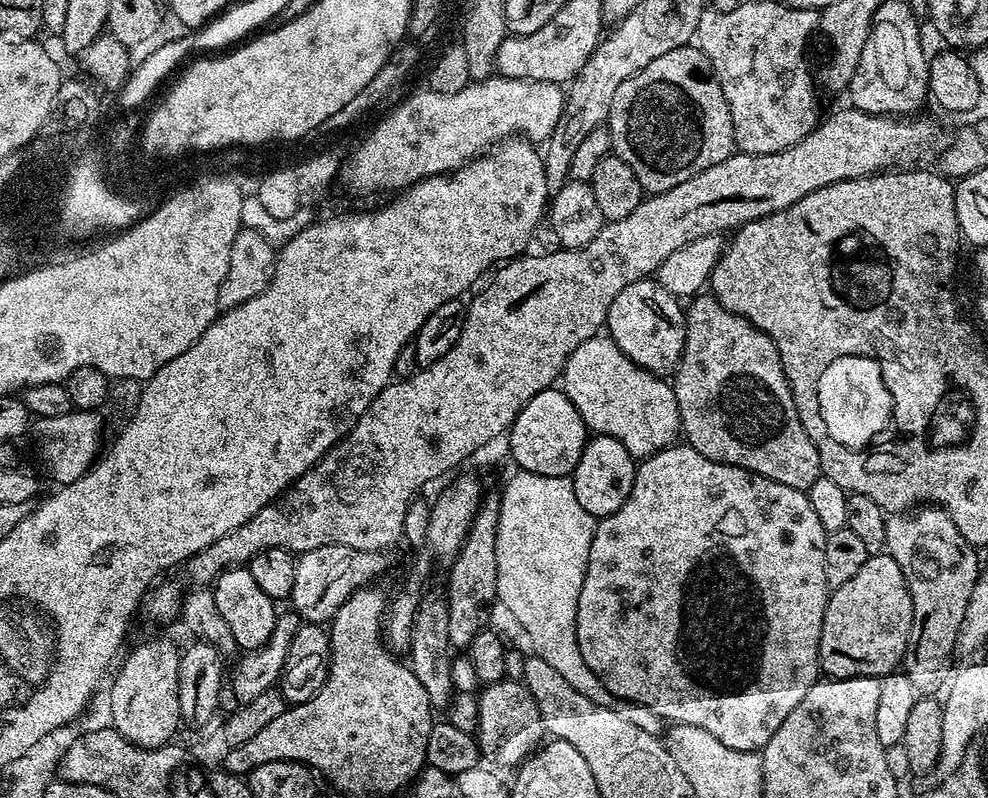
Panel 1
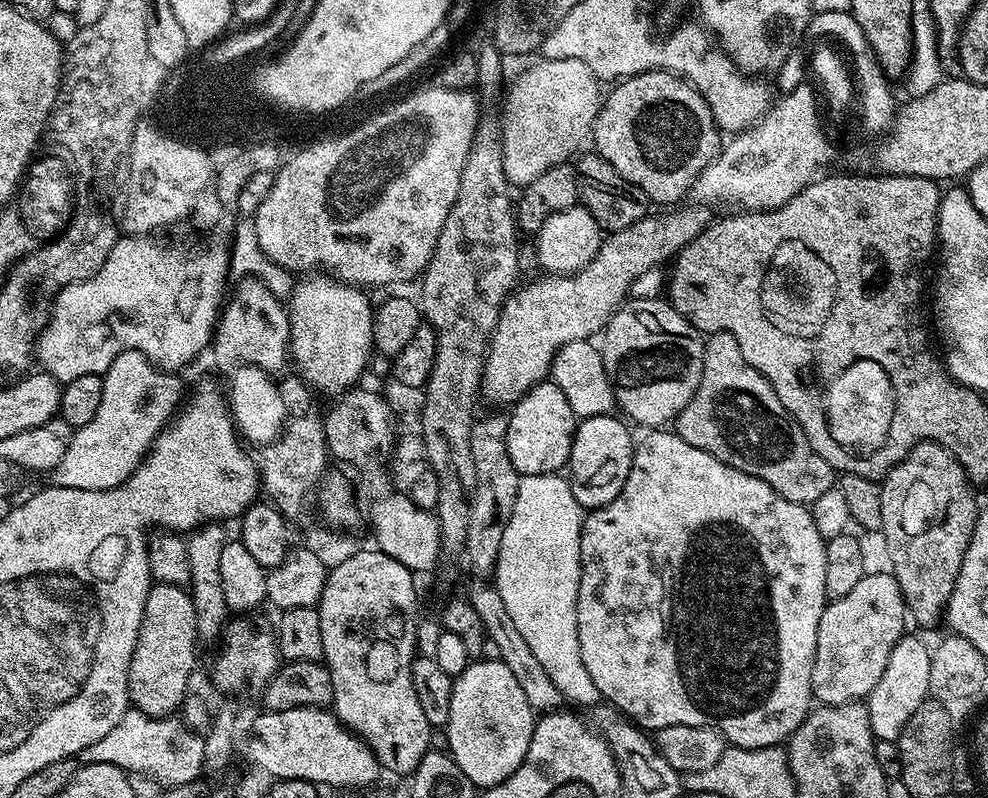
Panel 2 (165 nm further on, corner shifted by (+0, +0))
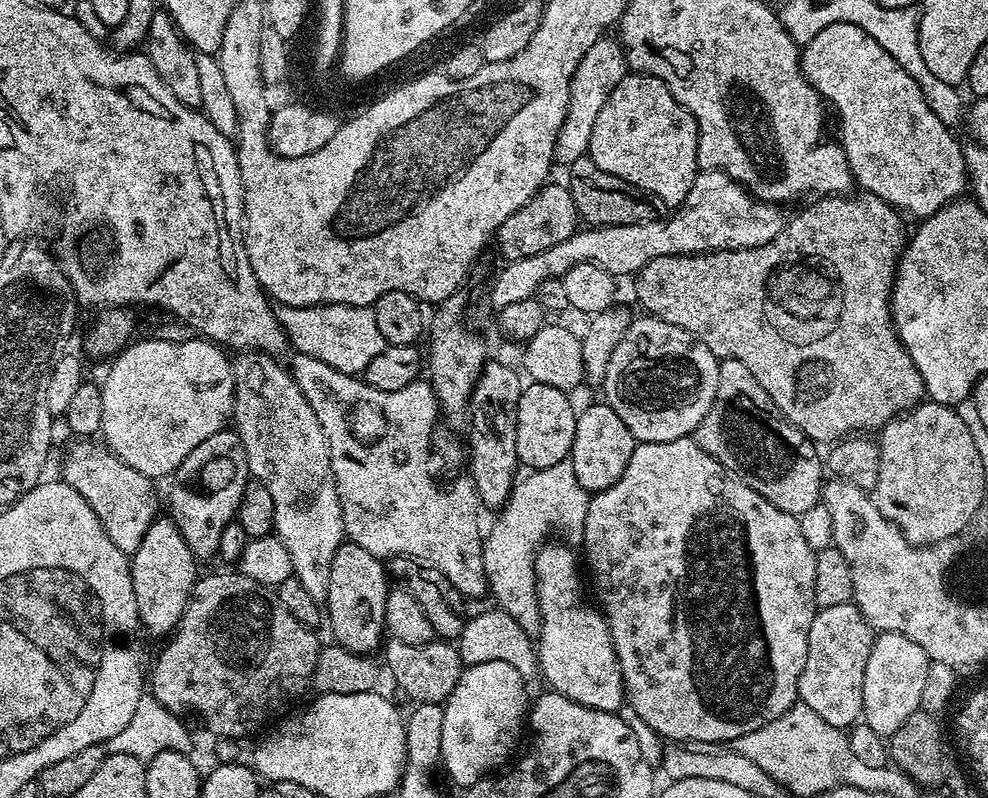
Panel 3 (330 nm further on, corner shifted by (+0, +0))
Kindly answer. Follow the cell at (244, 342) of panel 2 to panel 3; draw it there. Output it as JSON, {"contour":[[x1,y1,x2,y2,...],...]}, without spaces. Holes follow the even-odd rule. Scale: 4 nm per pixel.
{"contour":[[244,350,234,360,235,404,232,405,231,419,235,422,234,430,244,447,249,477,258,479,262,486,268,484,270,496,274,498,274,535,286,546,292,563,295,580,302,582,310,598,317,602,328,599,330,590,330,566,334,554,345,543,342,510,336,493,336,483,332,477,332,467,328,461,328,443,326,434,306,402,306,398,292,378,291,371,276,364,277,357,259,350]]}

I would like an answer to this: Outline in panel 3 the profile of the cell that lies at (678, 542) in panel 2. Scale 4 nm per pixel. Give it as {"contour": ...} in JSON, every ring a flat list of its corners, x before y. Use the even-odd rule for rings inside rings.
{"contour":[[685,438,675,440,674,442,658,442,657,444,641,444,637,443,634,454,630,458,630,462,626,466,626,470,622,474,622,478,618,478,618,482,614,482,614,486,610,486,604,492,595,493,588,501,588,509,586,510,586,522,582,529,582,537,584,536,584,556,582,552,582,560,588,563,588,572,586,568,586,576,592,579,592,592,596,595,595,603,598,605,599,611,602,613,604,620,608,623,608,629,612,635,614,642,614,654,618,658,618,666,620,673,624,679,624,694,626,697,627,707,632,707,636,711,636,716,648,728,653,728,660,736,665,736,668,742,692,742,688,740,697,740,700,746,716,746,719,740,731,742,734,738,738,738,747,732,758,730,762,726,766,726,770,722,774,722,774,718,778,718,782,714,786,714,786,710,790,710,793,704,797,703,800,691,798,690,798,678,802,678,802,670,806,666,806,654,808,653,808,635,810,634,810,626,814,622,817,614,816,599,814,598,814,562,816,561,816,553,812,547,806,542,805,536,802,534,802,526,797,517,786,514,782,510,778,510,778,506,774,506,770,502,766,502,766,498,762,498,762,494,758,494,758,490,750,490,750,486,746,486,741,480,737,480,735,476,723,468,714,458,710,458,710,454,706,454,706,450,702,450,696,445,695,439]]}

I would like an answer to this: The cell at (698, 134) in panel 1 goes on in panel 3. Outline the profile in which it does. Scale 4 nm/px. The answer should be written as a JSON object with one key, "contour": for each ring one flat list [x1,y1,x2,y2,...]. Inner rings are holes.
{"contour":[[625,74,598,110,586,154,598,170,622,178,647,196,662,198,665,209,675,210,690,194,698,175,698,126,661,80]]}

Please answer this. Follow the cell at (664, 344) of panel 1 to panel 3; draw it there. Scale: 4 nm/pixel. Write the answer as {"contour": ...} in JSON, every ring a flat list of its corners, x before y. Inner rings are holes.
{"contour":[[640,314,633,319,632,324,626,330,626,334,622,334,622,338,618,342,618,346,614,346,614,354,610,354,610,362,606,365,606,374,602,385,603,403,610,405,614,410,614,414,618,414,618,418,622,418,622,422,626,422,626,430,630,430,630,434,636,441,641,444,657,444,658,442,674,442,691,437,695,433,696,427,702,422,702,418,706,418,706,414,710,410,710,406,716,397,718,390,718,370,720,369,720,360,714,355,710,349,702,342,698,342,698,338,694,338,686,330,682,330,678,326,670,326,670,322,662,322,656,316]]}

